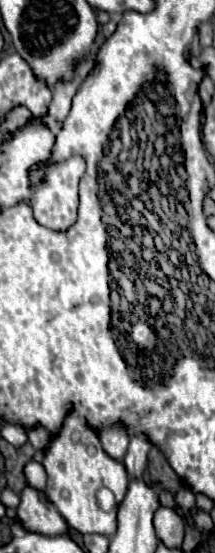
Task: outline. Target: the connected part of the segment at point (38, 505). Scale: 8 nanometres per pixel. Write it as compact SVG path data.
M31 486L21 492L21 504L17 508L17 520L29 532L43 536L63 536L69 534L67 522L61 518L57 508L47 500L47 496Z

